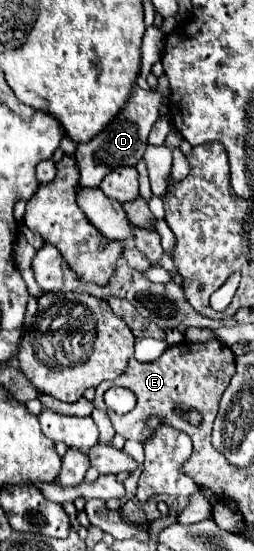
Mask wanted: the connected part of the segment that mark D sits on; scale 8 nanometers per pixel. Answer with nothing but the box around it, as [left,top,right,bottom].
[76,88,164,186]

